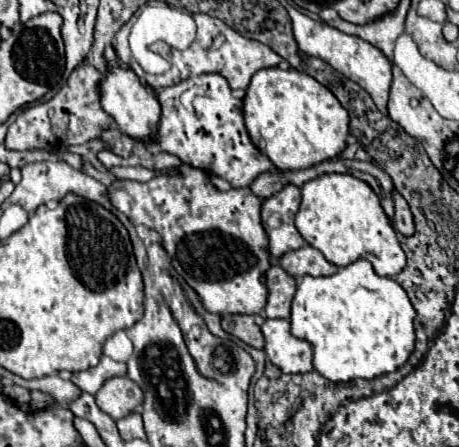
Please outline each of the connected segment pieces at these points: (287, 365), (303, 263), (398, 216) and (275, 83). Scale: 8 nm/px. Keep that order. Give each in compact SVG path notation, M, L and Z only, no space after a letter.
M267 318L261 326L265 336L265 354L285 374L305 374L313 370L311 346L305 340L291 336L289 320Z
M305 244L299 250L283 254L281 256L281 268L287 274L291 274L293 278L301 278L305 274L309 274L309 276L331 276L339 270L337 266L329 264L317 248L313 248L309 244Z
M393 190L393 204L395 204L395 224L397 224L401 234L409 236L413 232L411 212L409 212L409 206L407 206L405 198L397 190Z
M263 68L255 72L243 100L243 116L251 142L279 170L311 168L339 156L347 144L347 110L325 86L293 68Z

